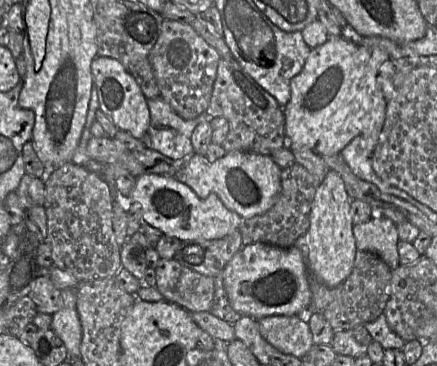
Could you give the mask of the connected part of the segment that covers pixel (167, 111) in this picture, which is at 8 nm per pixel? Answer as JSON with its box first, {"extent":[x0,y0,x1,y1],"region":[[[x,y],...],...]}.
{"extent":[146,96,210,161],"region":[[[160,96],[147,99],[147,104],[149,107],[150,125],[146,134],[151,139],[151,149],[158,151],[172,160],[185,161],[190,155],[194,154],[191,141],[193,130],[201,122],[210,120],[208,114],[204,112],[194,119],[183,119]]]}

